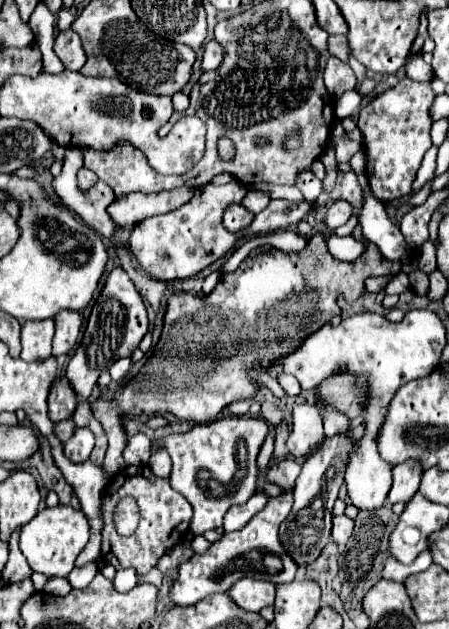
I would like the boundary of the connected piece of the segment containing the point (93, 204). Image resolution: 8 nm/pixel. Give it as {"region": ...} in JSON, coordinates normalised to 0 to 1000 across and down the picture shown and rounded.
{"region":[[[147,237],[147,253],[143,253],[143,269],[129,281],[120,281],[116,288],[116,300],[120,300],[120,310],[125,310],[125,320],[138,323],[143,329],[151,329],[156,335],[165,335],[192,358],[200,358],[205,364],[214,364],[227,377],[245,380],[258,358],[249,355],[249,348],[241,345],[236,339],[236,329],[256,315],[254,305],[245,296],[234,289],[218,286],[209,297],[196,300],[196,304],[178,304],[174,300],[174,285],[169,285],[169,275],[183,262],[183,237]]]}

